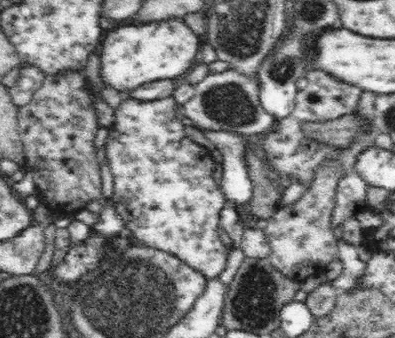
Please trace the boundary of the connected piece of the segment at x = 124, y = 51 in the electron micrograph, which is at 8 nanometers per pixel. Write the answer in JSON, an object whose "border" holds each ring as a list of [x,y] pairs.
{"border":[[[162,19],[158,23],[148,23],[146,25],[128,24],[120,26],[116,30],[108,33],[102,41],[100,48],[100,76],[108,87],[116,89],[121,93],[124,91],[134,91],[140,85],[148,84],[160,79],[174,79],[188,71],[194,63],[196,51],[198,51],[198,37],[186,27],[186,25],[174,25],[176,19]]]}

